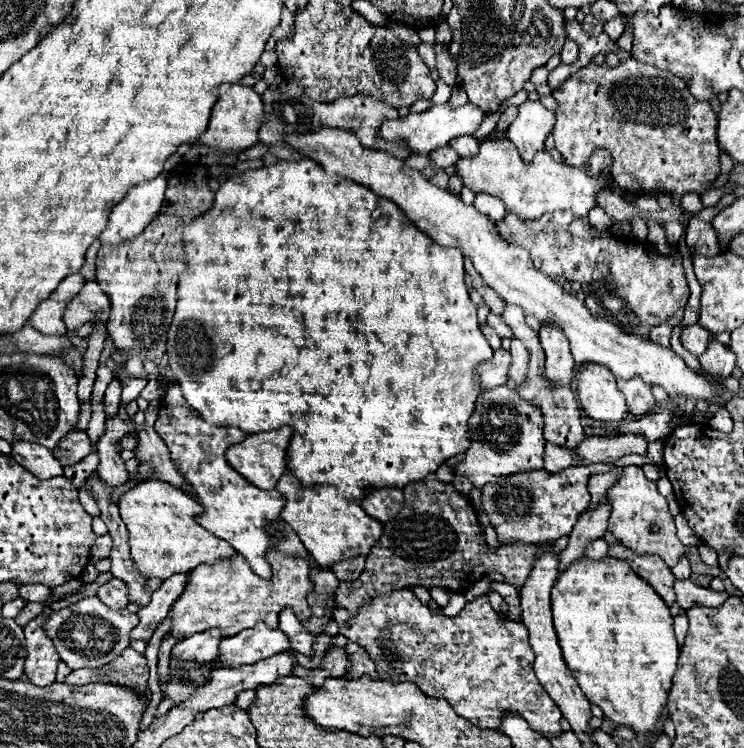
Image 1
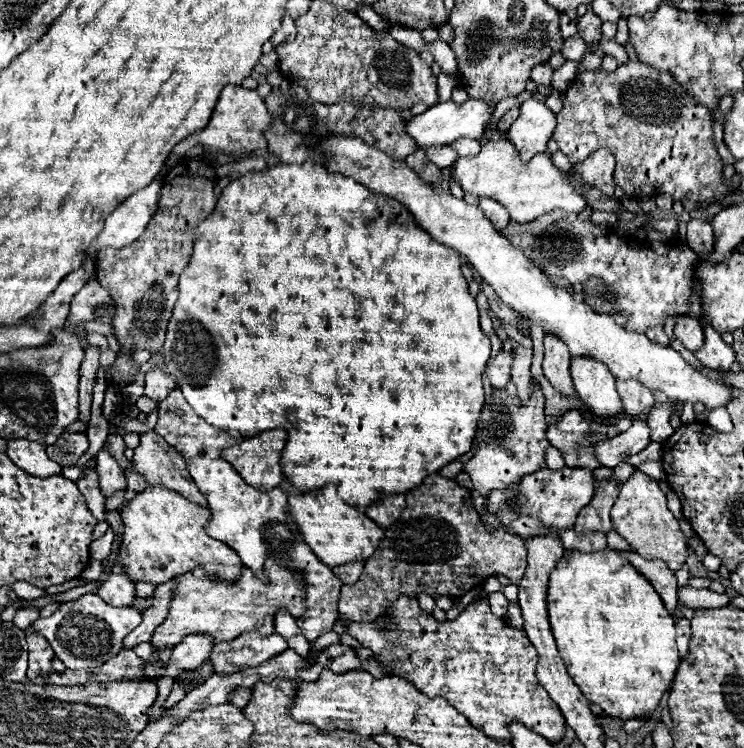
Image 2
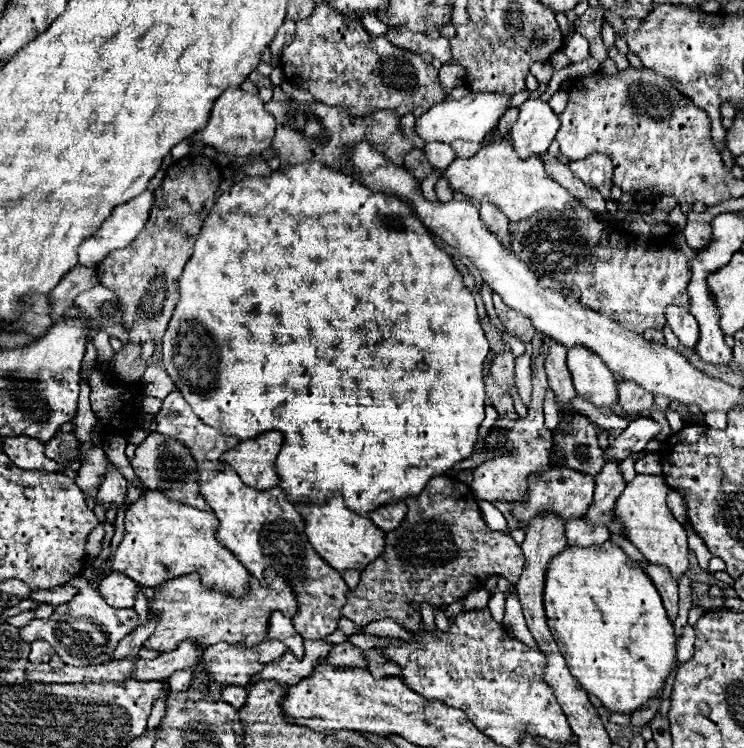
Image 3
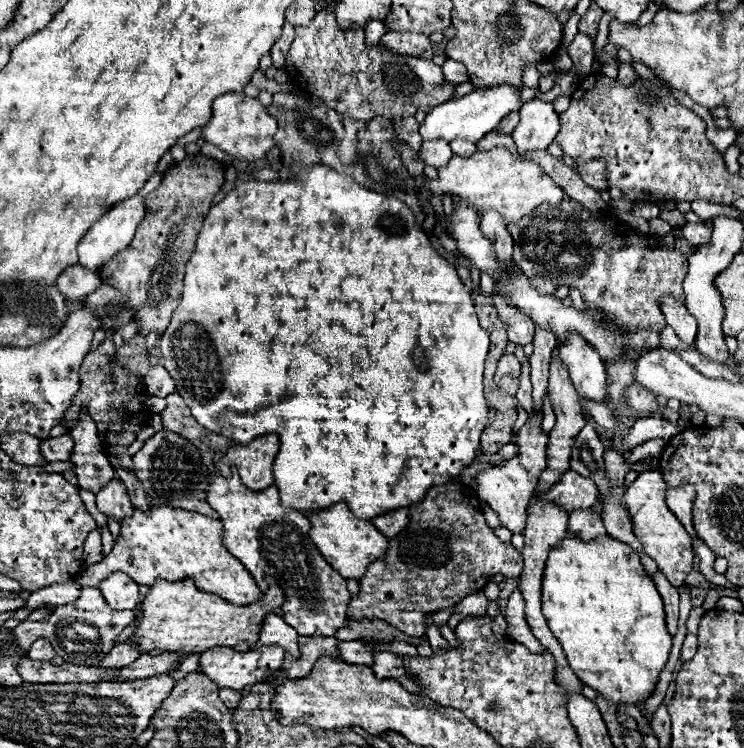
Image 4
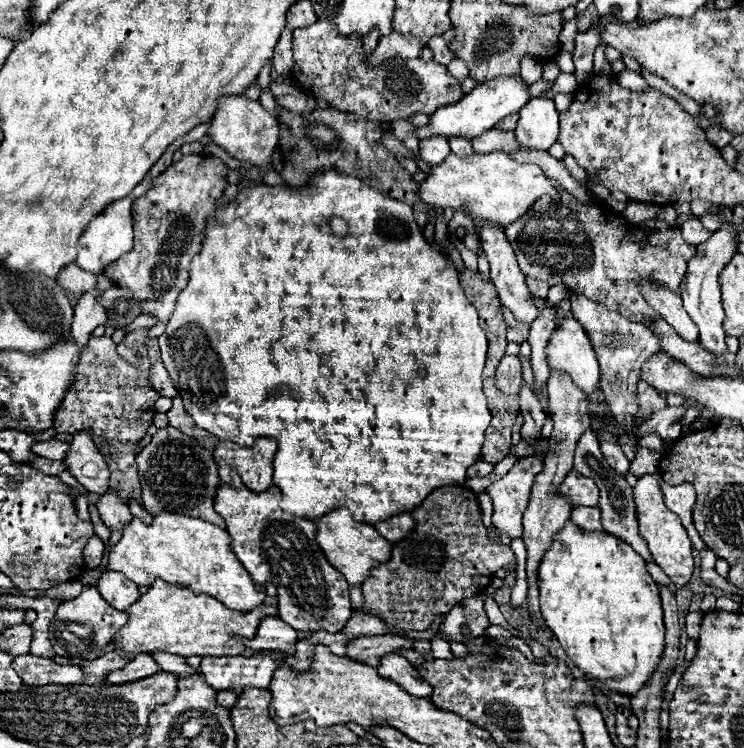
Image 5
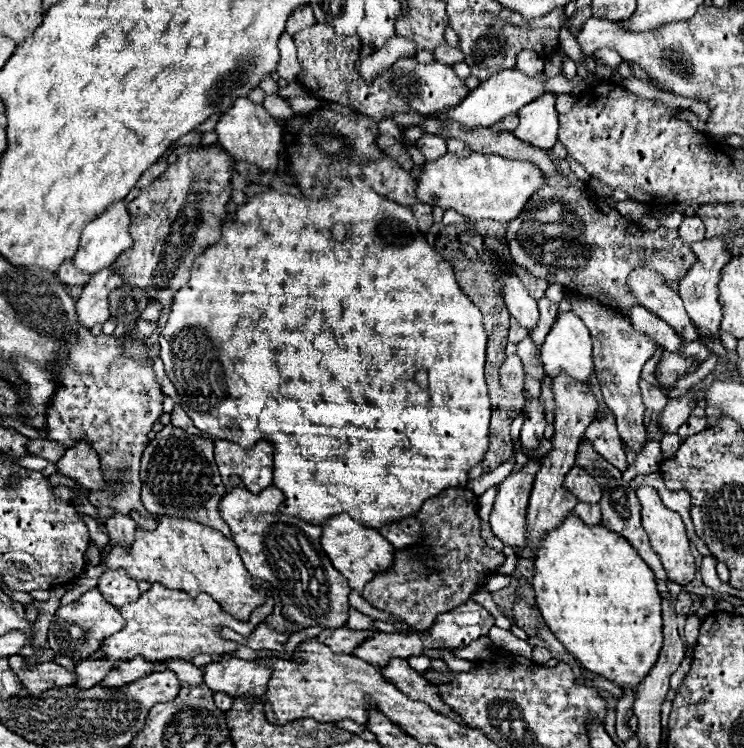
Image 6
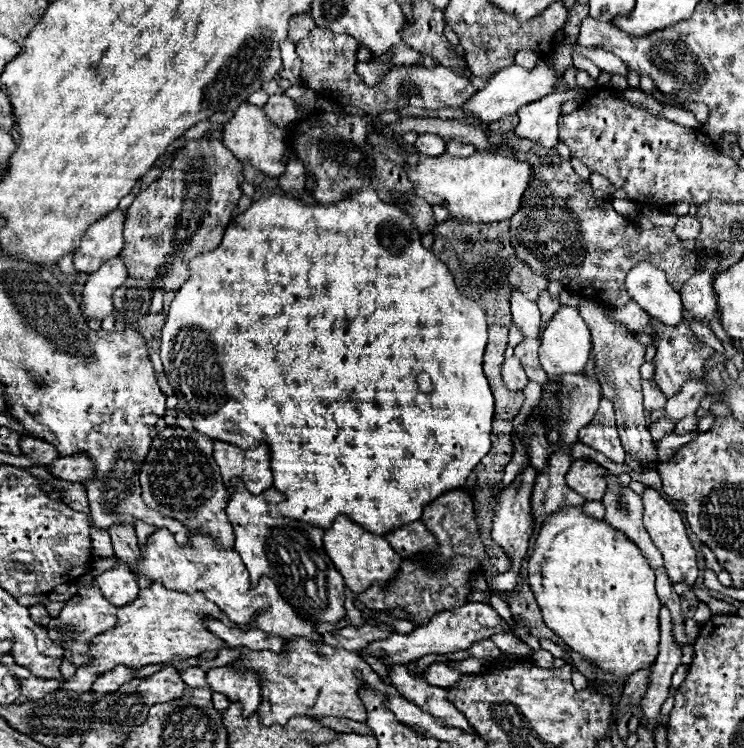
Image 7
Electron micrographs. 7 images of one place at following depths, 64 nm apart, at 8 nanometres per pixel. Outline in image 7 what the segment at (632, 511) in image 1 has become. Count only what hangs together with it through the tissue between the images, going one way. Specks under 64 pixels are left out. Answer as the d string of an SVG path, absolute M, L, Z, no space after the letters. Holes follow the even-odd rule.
M646 488L642 492L642 500L644 500L644 526L652 538L652 544L662 552L664 556L664 566L666 572L670 576L670 580L676 582L686 582L686 584L694 584L694 580L698 578L698 566L696 566L696 552L688 540L686 534L686 526L682 522L682 516L654 490L654 488Z

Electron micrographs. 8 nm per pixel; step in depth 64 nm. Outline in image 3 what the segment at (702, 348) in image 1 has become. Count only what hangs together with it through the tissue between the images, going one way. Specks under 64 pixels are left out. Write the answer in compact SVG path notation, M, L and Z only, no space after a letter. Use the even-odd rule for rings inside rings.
M668 306L668 326L674 330L674 334L678 336L680 344L694 348L694 344L700 338L700 330L698 330L698 322L690 312L684 312L678 306Z

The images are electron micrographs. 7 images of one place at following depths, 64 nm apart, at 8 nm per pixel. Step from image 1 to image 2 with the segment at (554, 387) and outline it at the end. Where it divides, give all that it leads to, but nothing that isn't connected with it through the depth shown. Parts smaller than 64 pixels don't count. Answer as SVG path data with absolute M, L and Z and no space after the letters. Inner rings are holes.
M570 408L564 412L554 424L546 428L546 440L564 452L566 466L572 468L598 468L600 464L596 462L592 454L592 440L590 440L590 428L584 422L584 416L580 410Z

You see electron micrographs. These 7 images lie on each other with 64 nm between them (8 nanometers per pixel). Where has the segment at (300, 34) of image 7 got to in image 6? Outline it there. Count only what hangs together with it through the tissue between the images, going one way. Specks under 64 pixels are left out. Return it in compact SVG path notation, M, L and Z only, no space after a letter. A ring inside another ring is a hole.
M306 4L306 6L302 6L302 8L298 8L298 10L294 10L294 12L290 14L290 18L288 18L288 22L286 22L286 32L294 36L298 30L308 28L308 26L312 26L314 22L316 22L316 18L314 18L314 14L312 14L312 8Z

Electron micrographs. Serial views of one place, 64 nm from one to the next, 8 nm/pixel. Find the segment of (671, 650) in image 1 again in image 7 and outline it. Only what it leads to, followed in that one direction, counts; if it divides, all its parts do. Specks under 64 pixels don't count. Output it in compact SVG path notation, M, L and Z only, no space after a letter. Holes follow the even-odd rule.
M564 508L550 516L540 528L528 560L528 582L548 628L592 666L616 678L628 678L654 664L660 644L658 610L662 606L654 590L654 572L638 546L604 520L592 520L580 508Z

